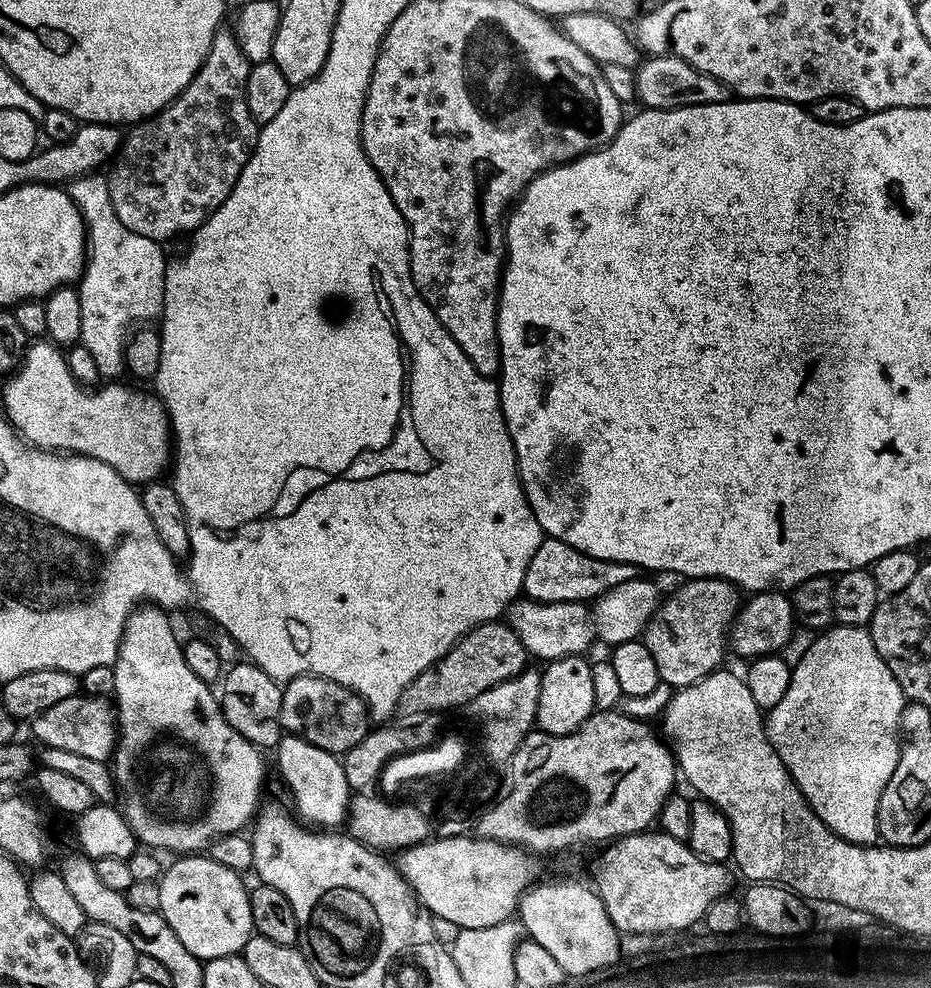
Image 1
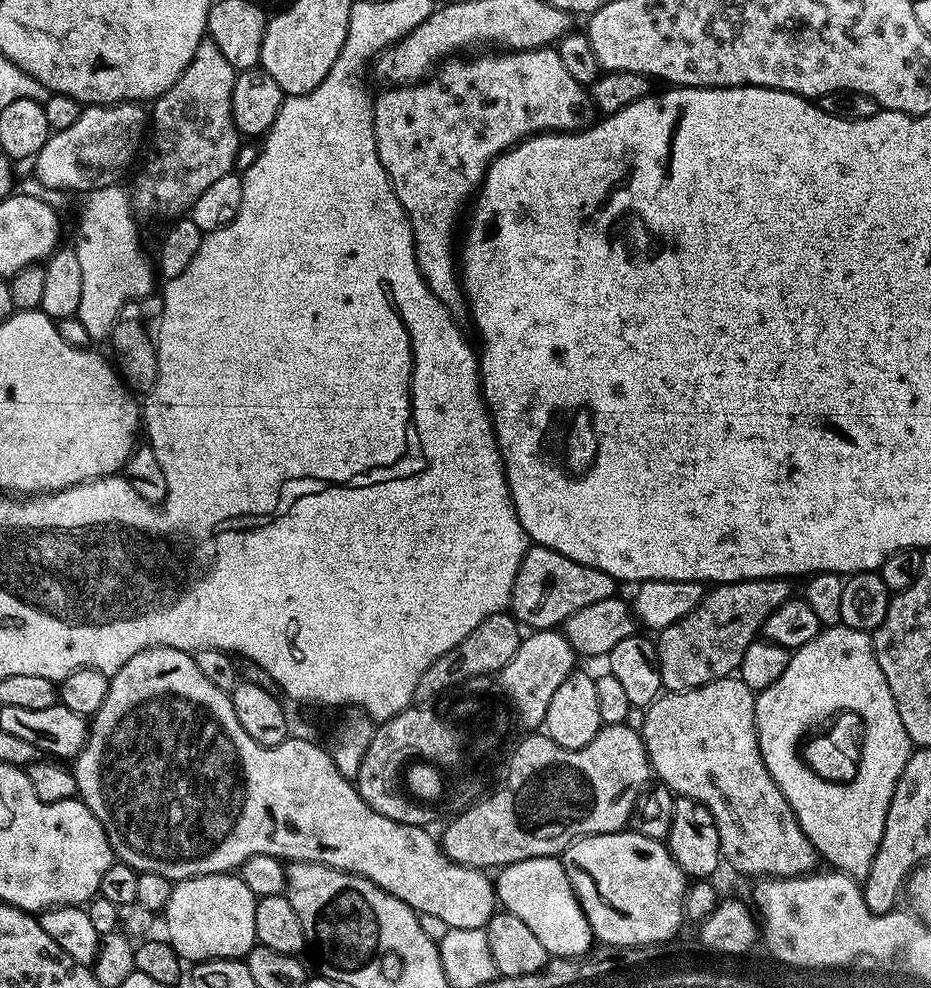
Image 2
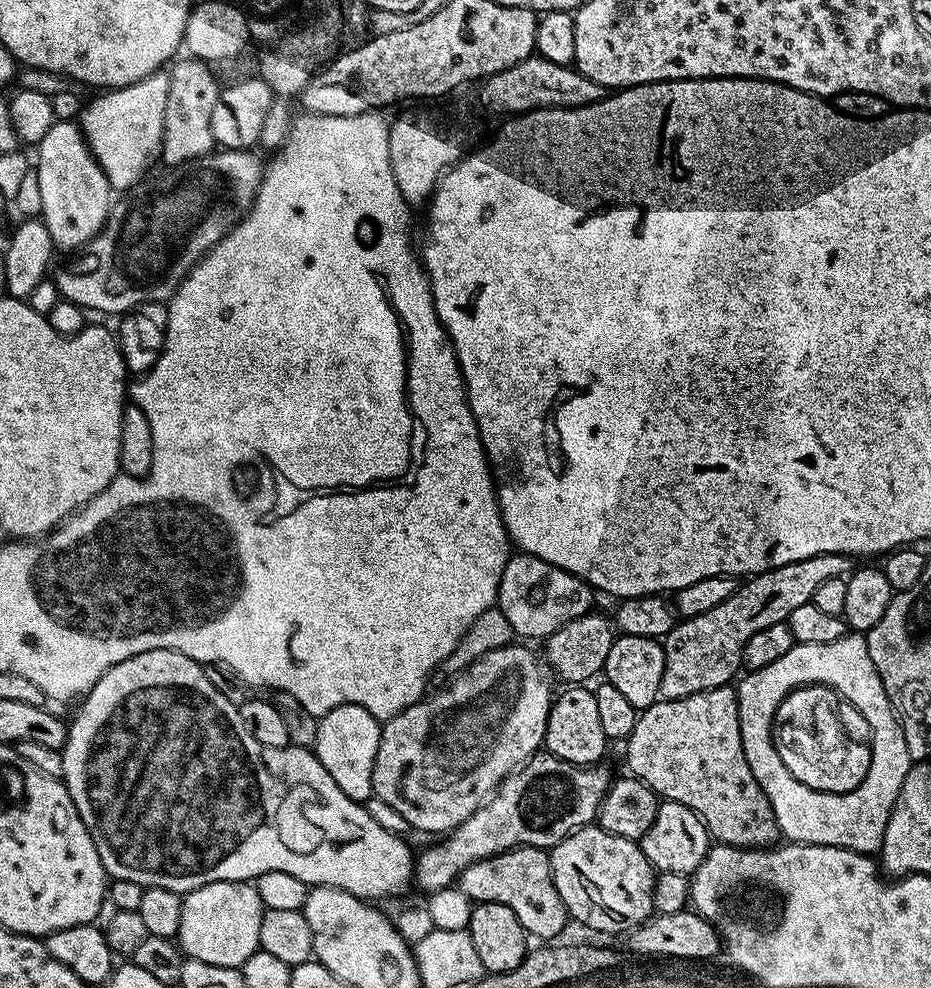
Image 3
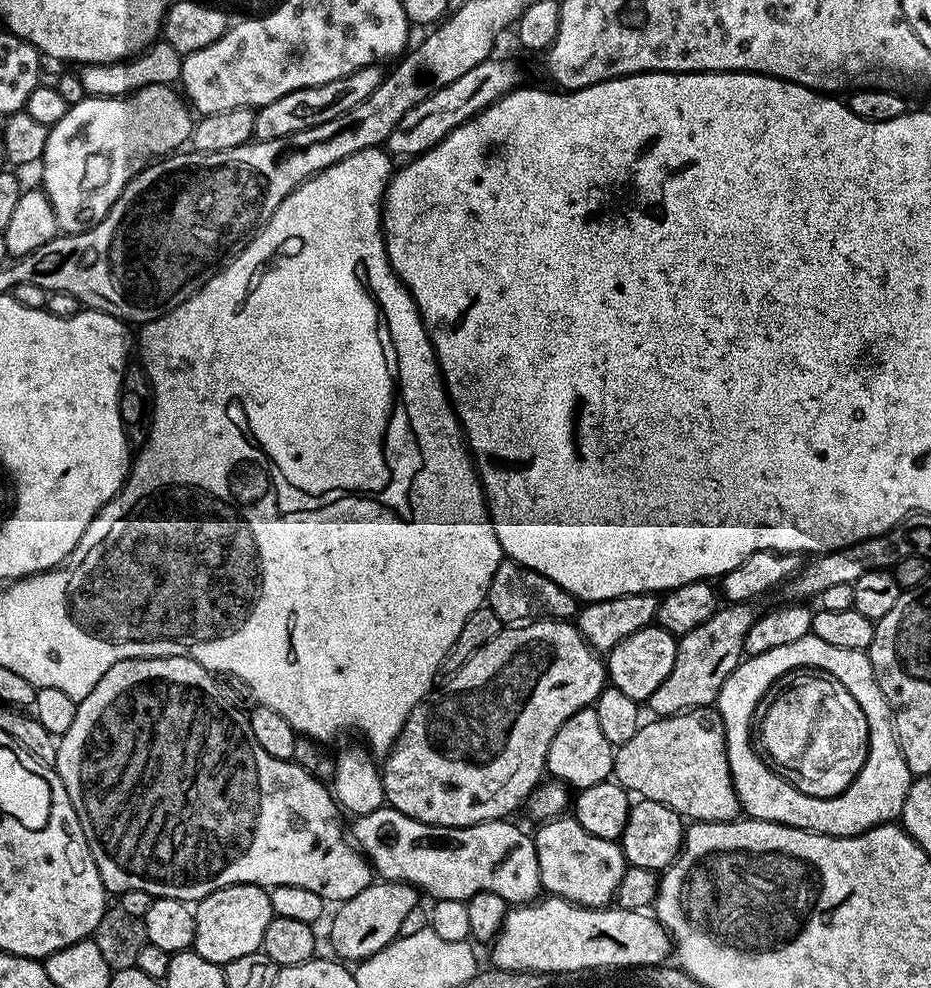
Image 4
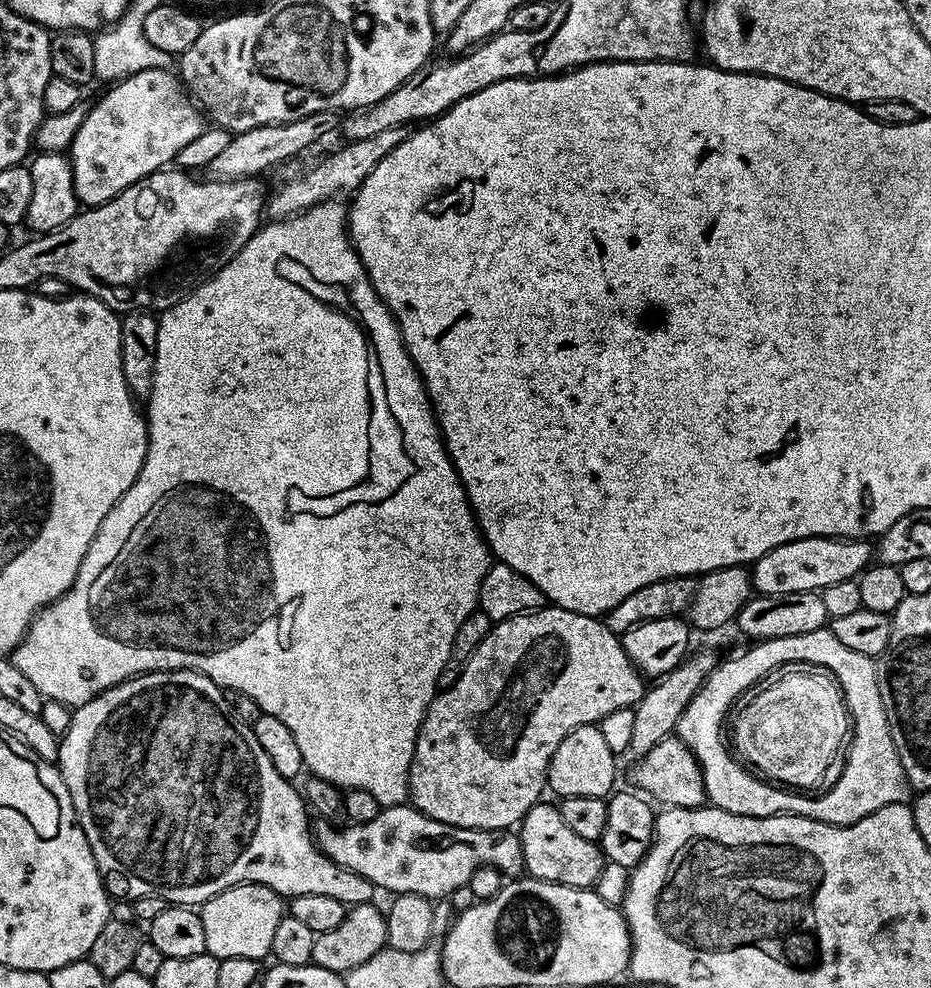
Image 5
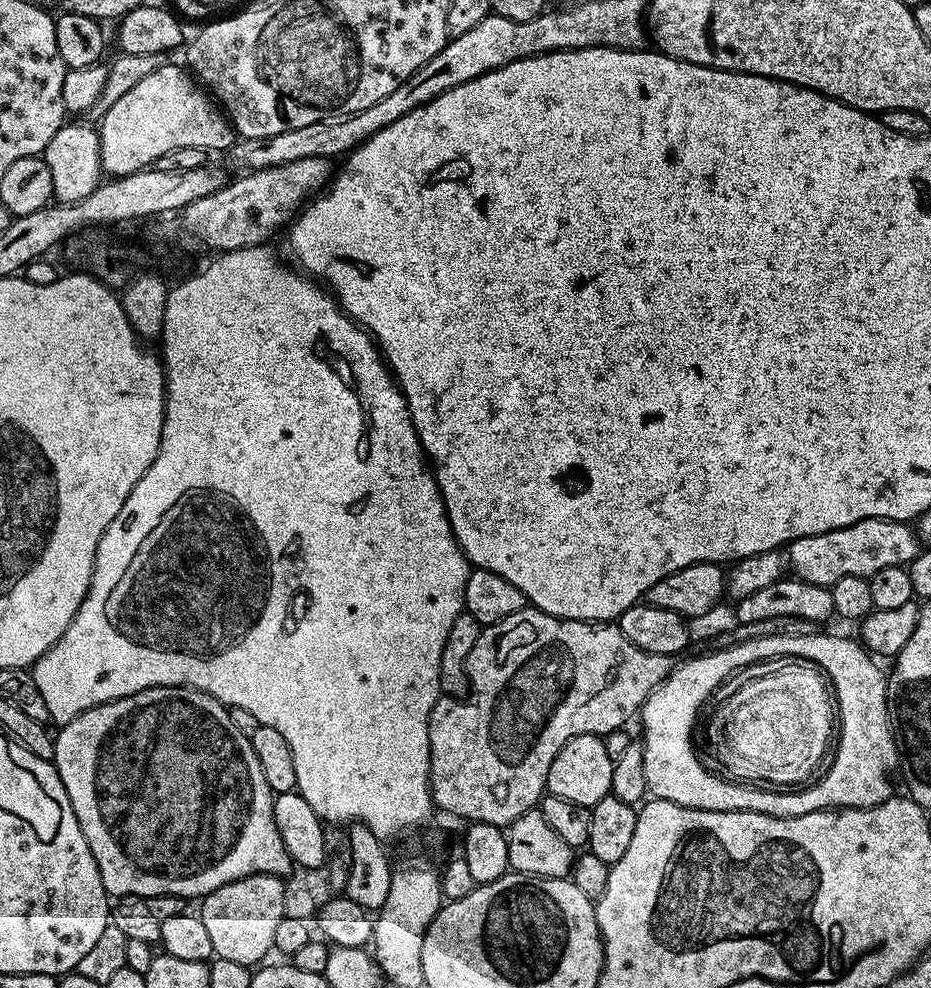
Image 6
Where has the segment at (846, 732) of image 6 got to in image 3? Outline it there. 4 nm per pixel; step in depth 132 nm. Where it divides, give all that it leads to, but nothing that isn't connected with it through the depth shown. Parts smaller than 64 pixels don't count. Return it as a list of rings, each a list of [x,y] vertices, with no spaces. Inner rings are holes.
[[[849,634],[838,638],[838,642],[793,643],[792,648],[786,650],[782,658],[770,662],[770,666],[745,671],[735,689],[740,719],[738,739],[744,747],[742,760],[751,779],[766,794],[774,810],[780,836],[794,844],[834,846],[865,854],[879,853],[892,808],[914,761],[906,746],[900,721],[896,719],[896,713],[892,711],[880,684],[878,670],[874,670],[874,662],[870,662],[867,639],[860,634]],[[805,686],[823,686],[828,690],[836,688],[835,695],[845,696],[864,715],[869,730],[876,732],[870,739],[870,770],[853,792],[816,792],[798,782],[798,778],[786,770],[778,754],[774,721],[780,704],[791,692]]]

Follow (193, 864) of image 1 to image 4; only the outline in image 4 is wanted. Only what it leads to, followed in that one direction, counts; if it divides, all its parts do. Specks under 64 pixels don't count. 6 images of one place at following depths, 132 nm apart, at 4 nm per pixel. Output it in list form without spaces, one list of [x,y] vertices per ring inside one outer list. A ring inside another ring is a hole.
[[[233,886],[219,888],[204,896],[195,905],[196,943],[195,951],[202,958],[227,962],[242,958],[242,954],[257,951],[264,942],[264,928],[272,921],[270,898],[263,888],[255,886]]]

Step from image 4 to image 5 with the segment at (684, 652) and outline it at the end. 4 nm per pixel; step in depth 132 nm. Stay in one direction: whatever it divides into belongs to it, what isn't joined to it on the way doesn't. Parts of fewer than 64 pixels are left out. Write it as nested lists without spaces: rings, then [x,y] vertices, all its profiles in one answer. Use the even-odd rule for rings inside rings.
[[[693,651],[678,667],[670,670],[665,676],[659,677],[656,684],[647,689],[644,697],[634,706],[634,734],[630,737],[632,745],[628,747],[627,755],[632,758],[645,756],[658,742],[669,739],[675,733],[676,722],[681,717],[682,710],[692,701],[694,694],[706,682],[706,678],[716,669],[718,656],[712,652]]]

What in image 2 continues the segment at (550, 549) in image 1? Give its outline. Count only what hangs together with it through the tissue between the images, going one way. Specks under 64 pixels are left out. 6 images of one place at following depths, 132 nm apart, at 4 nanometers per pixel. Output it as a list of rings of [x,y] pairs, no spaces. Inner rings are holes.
[[[529,547],[512,587],[511,615],[528,630],[556,630],[582,606],[617,595],[618,581],[594,566],[582,566],[549,548]]]

